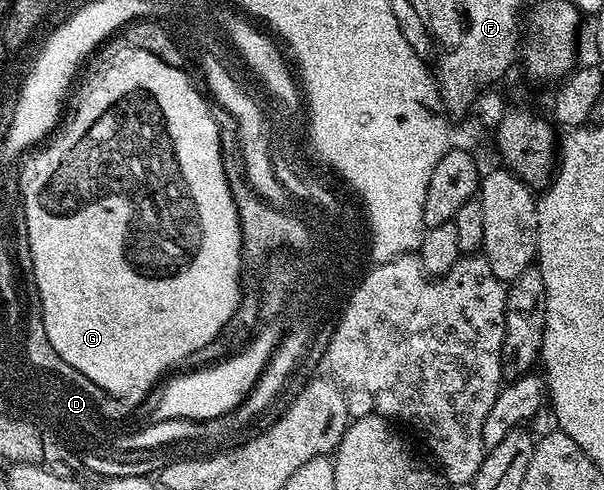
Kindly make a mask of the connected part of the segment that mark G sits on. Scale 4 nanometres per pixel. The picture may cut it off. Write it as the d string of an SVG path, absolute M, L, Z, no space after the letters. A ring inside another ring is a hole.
M127 47L104 57L86 77L81 77L82 89L73 93L74 109L71 112L69 109L61 117L60 123L42 146L46 148L39 147L39 152L35 151L27 158L27 164L23 166L26 191L23 204L28 242L31 244L36 299L41 305L42 324L47 331L45 343L50 344L52 350L76 370L84 370L86 376L94 375L101 384L108 385L110 392L124 394L132 400L138 394L147 394L145 384L154 388L169 368L176 367L193 352L208 347L221 332L223 334L234 313L239 310L244 295L244 241L242 224L238 221L238 207L232 198L222 163L220 127L210 113L211 105L207 97L202 92L192 95L190 80L181 67L169 65L146 49Z

